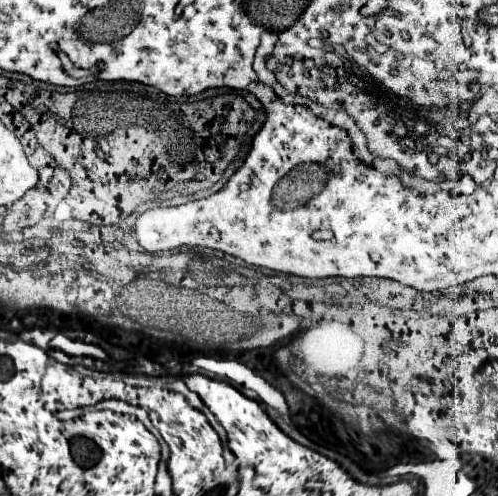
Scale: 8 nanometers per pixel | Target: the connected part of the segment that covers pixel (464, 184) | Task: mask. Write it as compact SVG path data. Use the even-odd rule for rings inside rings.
M468 174L462 176L458 182L454 182L452 185L452 190L455 190L455 195L457 195L456 189L458 187L458 195L470 195L478 187L474 182L472 177Z

